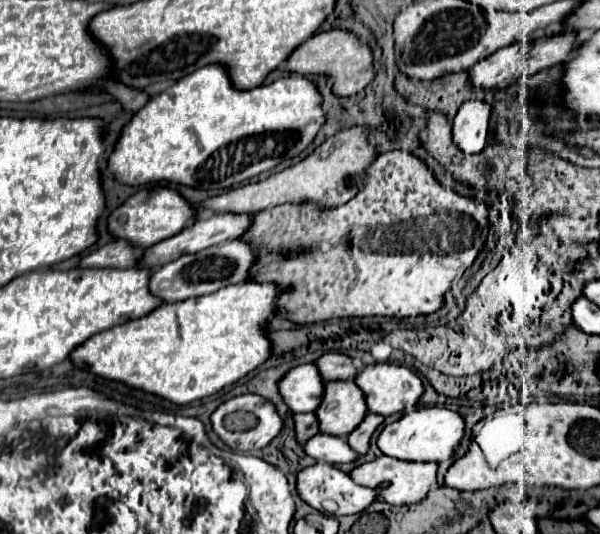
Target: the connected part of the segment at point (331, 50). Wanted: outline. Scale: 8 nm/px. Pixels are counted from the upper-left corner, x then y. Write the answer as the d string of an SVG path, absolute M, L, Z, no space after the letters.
M344 30L322 32L322 34L316 34L312 38L308 38L284 62L284 70L296 72L296 74L302 74L302 76L308 76L308 74L328 76L330 78L330 84L332 84L332 92L336 96L340 96L340 98L346 98L346 96L352 96L352 94L360 92L374 78L370 50L364 48L362 42L356 36L352 36L350 32L344 32Z

